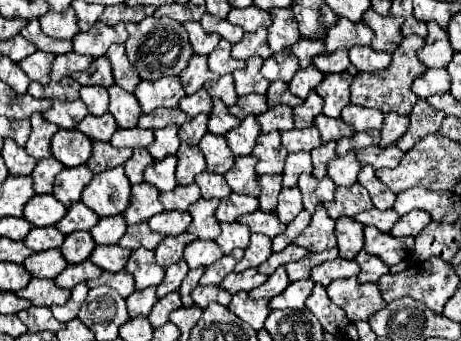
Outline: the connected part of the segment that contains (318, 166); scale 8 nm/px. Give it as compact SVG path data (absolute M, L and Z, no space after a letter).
M329 142L329 144L323 144L315 150L311 150L311 156L313 156L313 176L315 178L325 178L327 176L327 162L331 162L331 158L337 158L335 154L335 148L337 148L337 142Z

